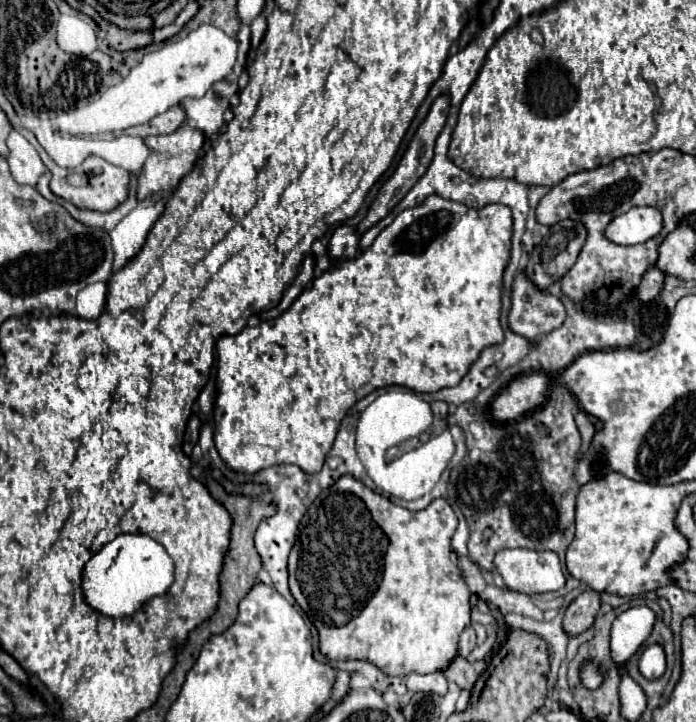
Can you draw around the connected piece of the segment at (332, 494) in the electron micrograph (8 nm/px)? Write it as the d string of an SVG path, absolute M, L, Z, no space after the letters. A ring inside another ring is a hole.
M341 476L341 480L337 480L331 488L323 490L317 496L317 500L309 506L309 510L305 512L301 526L299 526L297 544L293 546L291 556L289 556L289 588L291 588L295 602L309 616L309 620L313 618L313 626L319 632L319 652L329 660L367 660L387 676L407 676L411 672L431 674L431 672L445 670L451 664L451 660L457 656L457 640L459 640L459 634L463 632L463 628L469 626L469 612L471 612L471 606L469 606L471 592L461 576L461 570L451 560L451 538L453 538L455 528L457 528L457 516L455 516L453 508L449 506L449 502L443 498L433 500L425 510L411 512L407 508L393 504L391 500L383 498L381 494L375 494L363 482L355 480L353 476ZM379 528L383 530L383 534L389 540L389 546L385 550L383 572L379 572Z

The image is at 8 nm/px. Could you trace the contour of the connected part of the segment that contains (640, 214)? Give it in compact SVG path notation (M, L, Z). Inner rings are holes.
M637 206L613 218L605 228L605 238L619 246L633 246L657 236L661 228L663 228L663 216L657 208Z

